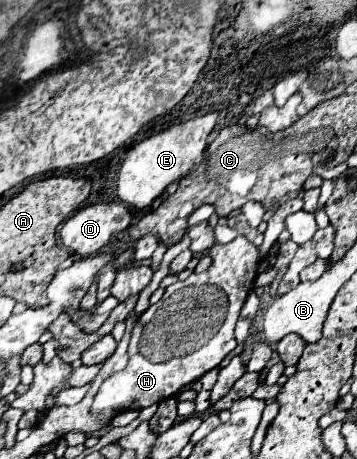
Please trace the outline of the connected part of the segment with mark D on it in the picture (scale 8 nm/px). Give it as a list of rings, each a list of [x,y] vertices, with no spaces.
[[[95,203],[75,211],[73,217],[67,219],[65,225],[61,227],[59,237],[67,249],[75,251],[81,257],[91,257],[99,253],[115,233],[125,231],[129,225],[131,225],[131,213],[123,203]]]

